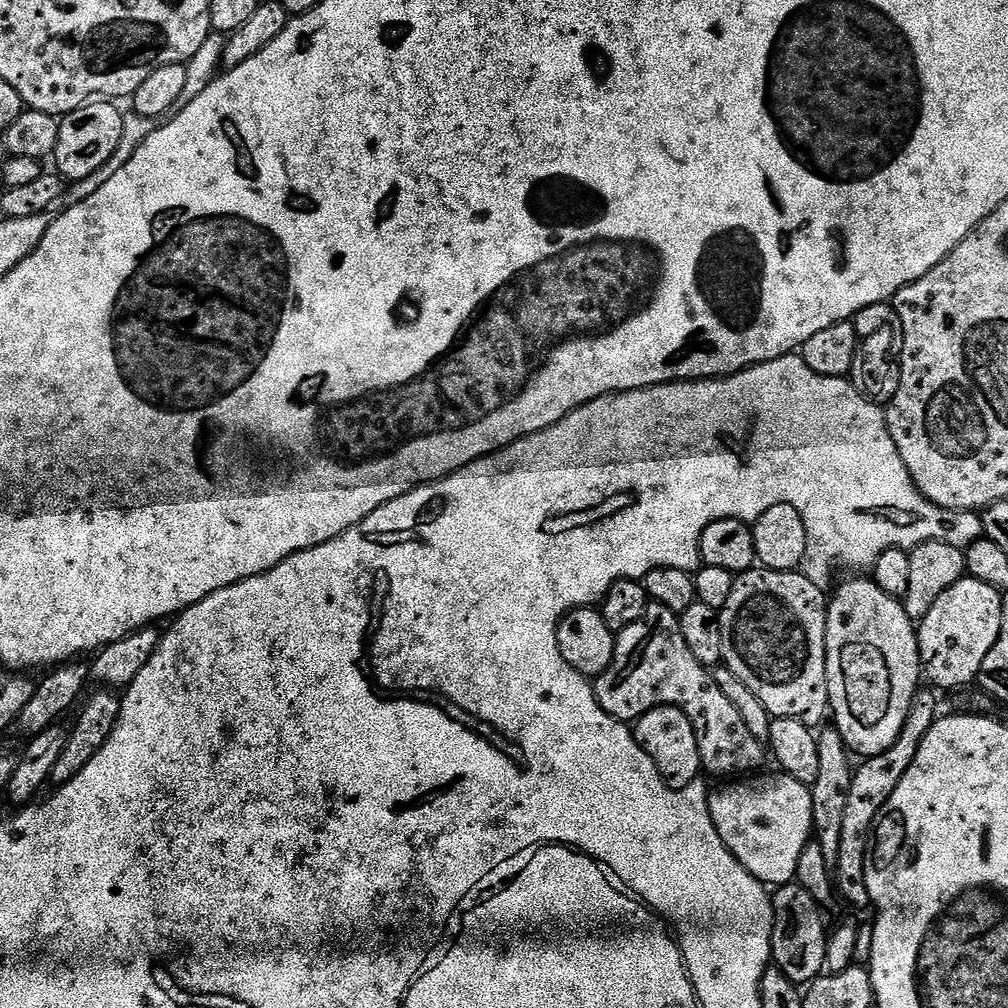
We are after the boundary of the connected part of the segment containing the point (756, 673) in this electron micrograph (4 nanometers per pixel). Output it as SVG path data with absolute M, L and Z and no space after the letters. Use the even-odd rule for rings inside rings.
M756 566L736 576L734 590L730 590L730 598L727 599L726 606L719 609L718 612L720 633L722 634L722 654L720 659L723 667L734 670L734 674L738 674L738 678L742 678L742 682L746 682L746 686L750 686L750 690L754 690L754 694L758 694L758 702L762 702L762 706L766 706L766 710L774 718L790 718L791 720L800 720L809 726L816 726L821 723L819 720L826 716L830 708L828 702L828 679L826 678L826 618L828 617L829 597L827 595L824 596L823 590L819 588L821 585L815 579L812 581L810 577L803 576L802 573L803 571L800 570L775 572L763 566Z

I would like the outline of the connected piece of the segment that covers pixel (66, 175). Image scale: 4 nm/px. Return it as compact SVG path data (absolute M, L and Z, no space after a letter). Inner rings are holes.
M96 98L83 104L78 110L68 112L59 117L58 146L54 153L55 171L65 181L75 182L82 178L90 178L98 166L104 166L118 150L118 142L122 142L122 118L124 112L116 109L115 103L104 98Z

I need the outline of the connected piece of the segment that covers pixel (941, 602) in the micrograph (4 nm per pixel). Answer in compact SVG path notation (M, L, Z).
M965 578L954 582L950 590L946 590L930 606L930 614L919 621L916 637L920 643L920 662L922 672L940 688L960 688L963 684L972 684L980 673L982 658L990 654L990 646L998 642L998 630L1002 630L1002 592L1001 589L990 586L981 580Z

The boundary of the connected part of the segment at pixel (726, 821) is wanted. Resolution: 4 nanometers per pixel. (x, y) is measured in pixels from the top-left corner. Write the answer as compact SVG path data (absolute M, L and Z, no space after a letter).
M775 770L765 776L752 774L747 778L732 778L721 788L712 788L708 794L708 816L714 822L722 842L734 854L734 858L755 880L765 886L789 883L796 874L796 860L801 849L813 839L812 789L798 782L789 772Z

